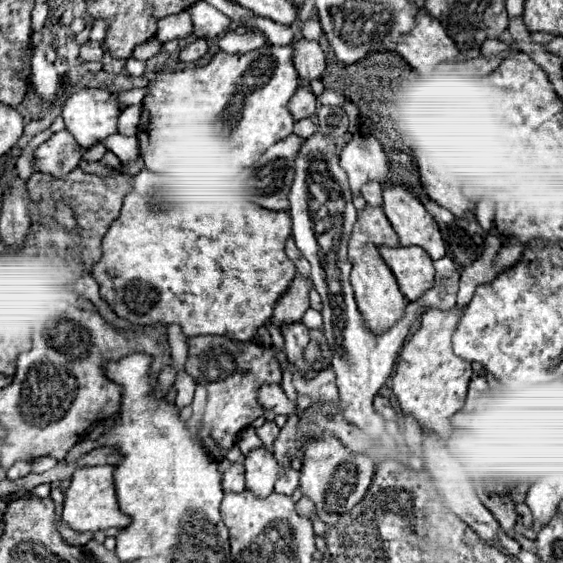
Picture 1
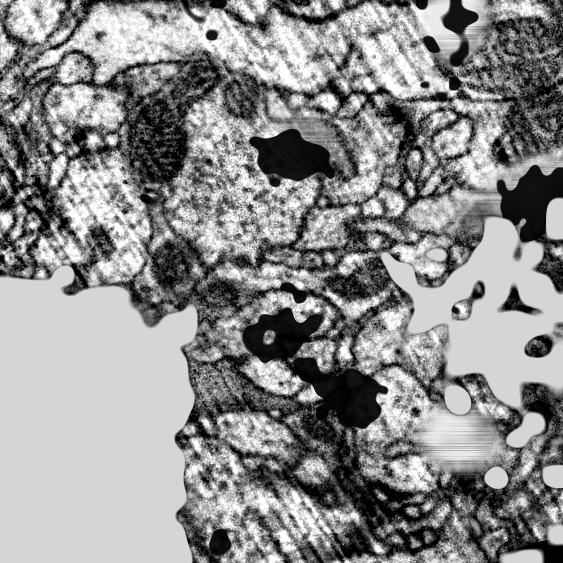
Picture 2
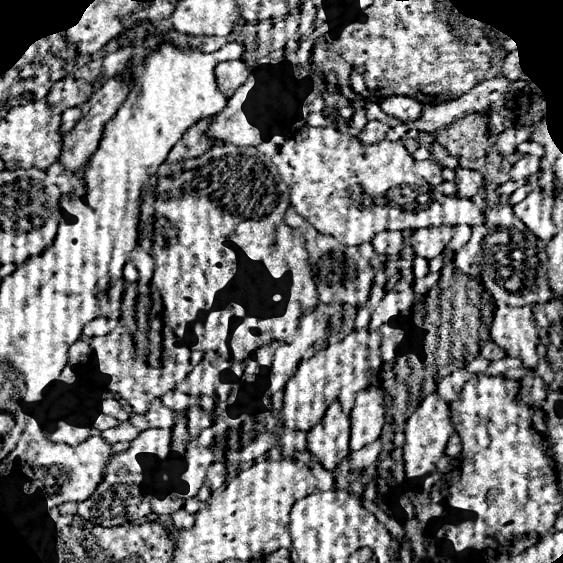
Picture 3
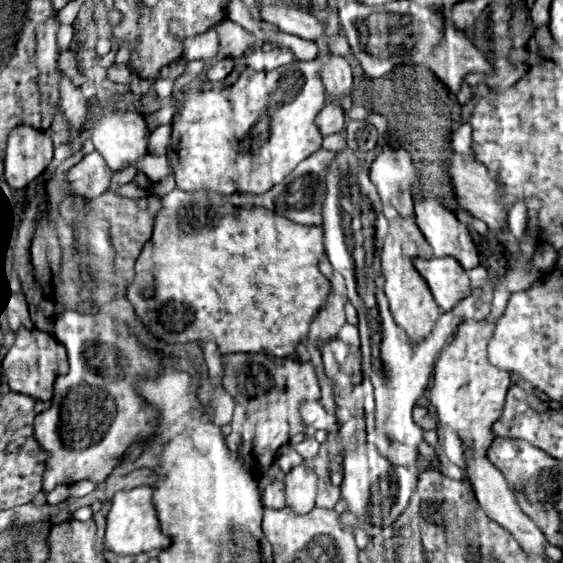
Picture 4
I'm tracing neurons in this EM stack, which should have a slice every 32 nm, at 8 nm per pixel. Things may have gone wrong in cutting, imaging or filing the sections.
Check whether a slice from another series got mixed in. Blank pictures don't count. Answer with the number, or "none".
none

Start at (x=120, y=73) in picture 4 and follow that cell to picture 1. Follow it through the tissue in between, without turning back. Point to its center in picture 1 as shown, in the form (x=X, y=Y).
(x=90, y=50)

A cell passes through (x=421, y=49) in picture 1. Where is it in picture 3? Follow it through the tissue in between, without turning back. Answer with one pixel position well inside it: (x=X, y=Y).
(x=513, y=329)

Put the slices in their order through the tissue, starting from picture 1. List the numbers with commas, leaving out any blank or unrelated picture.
1, 4, 2, 3

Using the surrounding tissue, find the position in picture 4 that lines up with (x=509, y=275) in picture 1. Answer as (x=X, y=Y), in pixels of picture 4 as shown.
(x=543, y=282)

